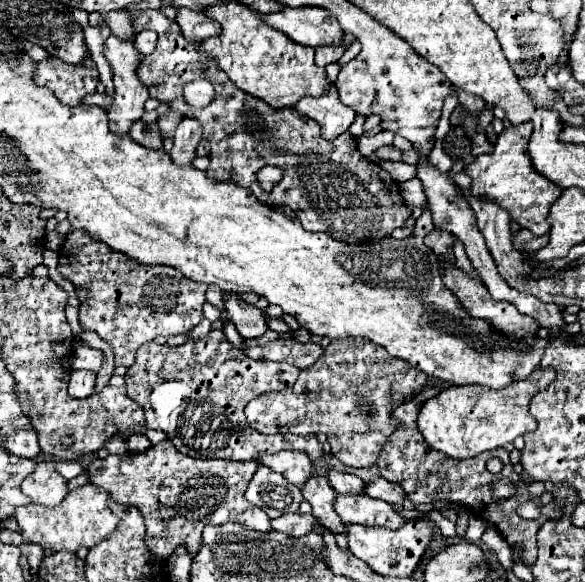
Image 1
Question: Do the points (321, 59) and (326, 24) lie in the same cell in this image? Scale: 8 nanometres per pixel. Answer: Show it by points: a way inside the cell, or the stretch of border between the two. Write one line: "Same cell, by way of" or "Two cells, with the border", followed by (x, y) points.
Two cells, with the border (315, 49), (324, 45), (337, 45), (342, 46), (342, 49), (345, 49)

